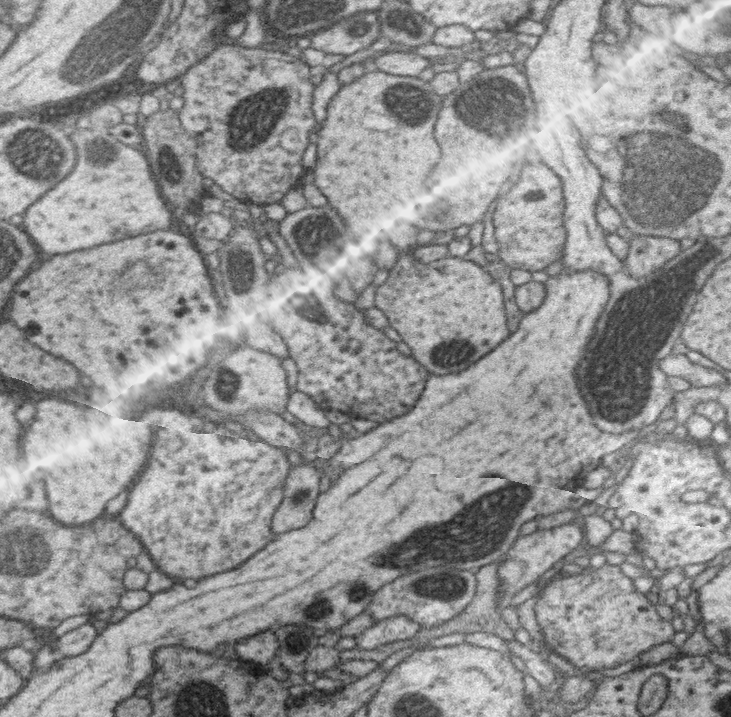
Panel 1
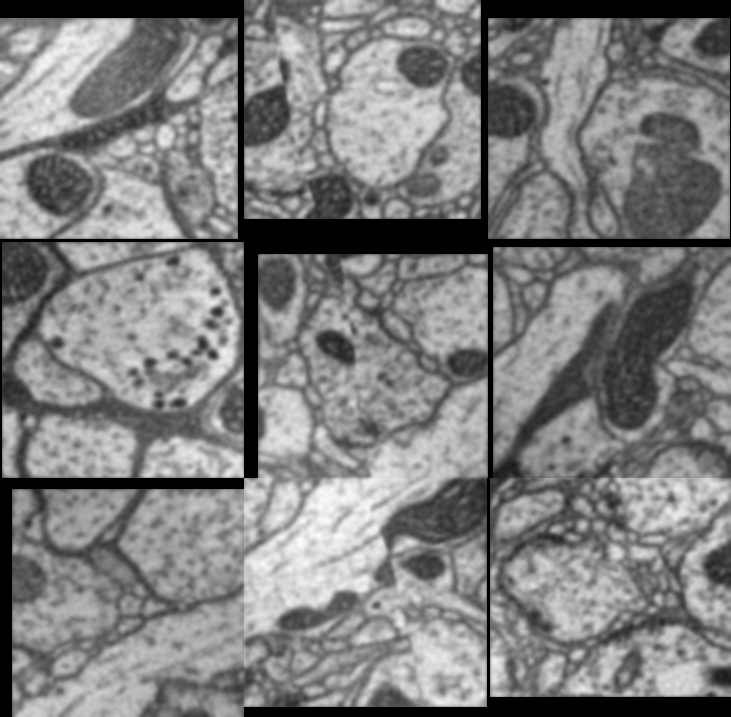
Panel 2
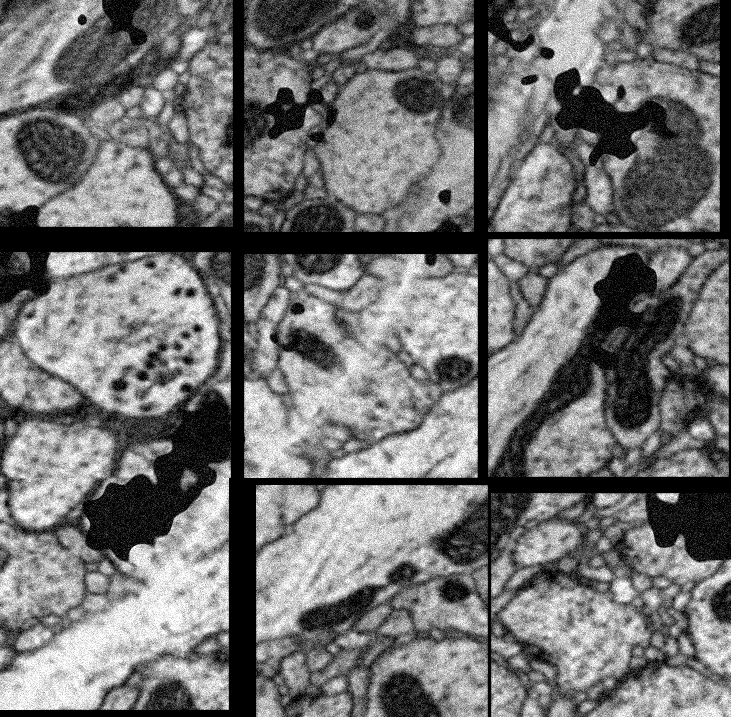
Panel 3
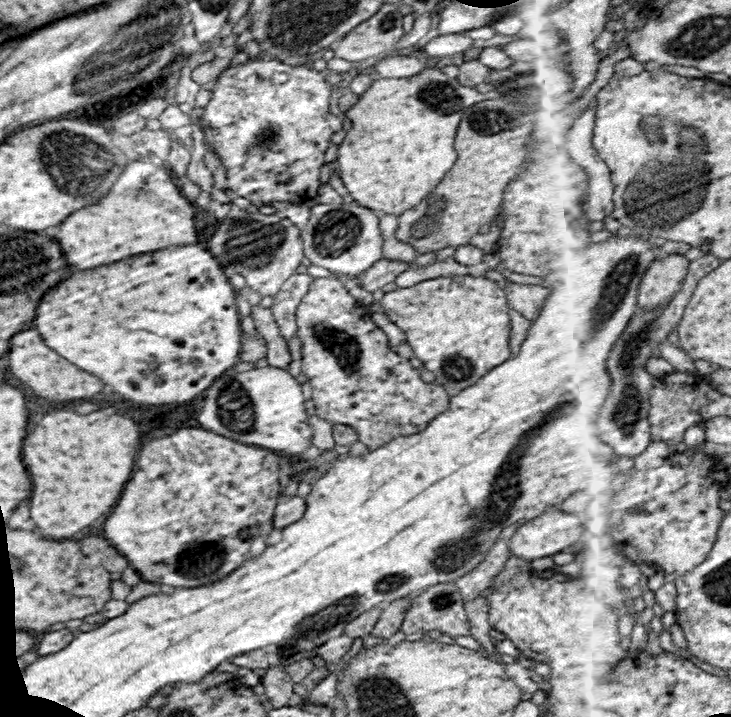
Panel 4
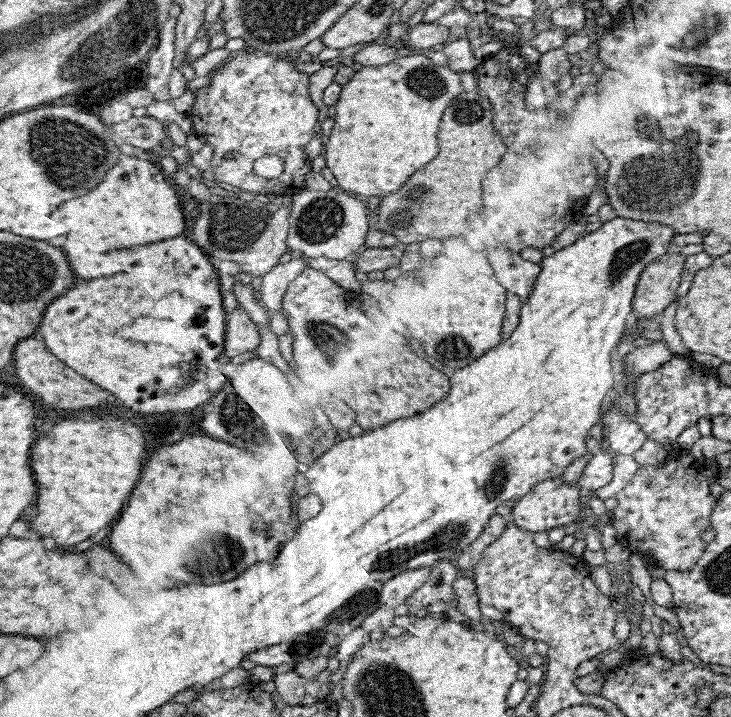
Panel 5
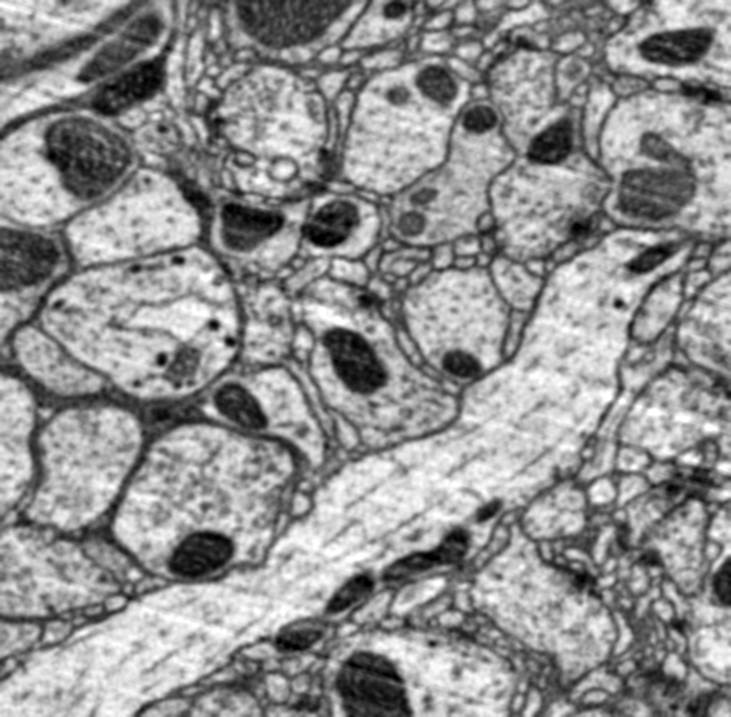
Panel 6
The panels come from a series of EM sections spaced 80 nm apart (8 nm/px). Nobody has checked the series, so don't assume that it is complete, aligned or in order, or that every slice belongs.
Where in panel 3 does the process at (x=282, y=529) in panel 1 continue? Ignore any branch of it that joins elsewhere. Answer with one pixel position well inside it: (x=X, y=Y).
(x=301, y=498)

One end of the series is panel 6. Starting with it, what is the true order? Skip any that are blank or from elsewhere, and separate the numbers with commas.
6, 5, 4, 3, 2, 1

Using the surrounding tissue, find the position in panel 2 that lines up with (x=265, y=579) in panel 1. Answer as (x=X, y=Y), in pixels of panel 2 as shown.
(x=247, y=583)

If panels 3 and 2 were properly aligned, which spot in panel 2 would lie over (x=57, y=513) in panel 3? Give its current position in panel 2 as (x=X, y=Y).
(x=93, y=537)

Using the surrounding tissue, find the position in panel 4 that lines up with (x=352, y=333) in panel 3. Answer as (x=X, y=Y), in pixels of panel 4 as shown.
(x=366, y=316)

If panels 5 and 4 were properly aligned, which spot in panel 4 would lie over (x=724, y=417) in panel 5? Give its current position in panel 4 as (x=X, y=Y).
(x=727, y=425)

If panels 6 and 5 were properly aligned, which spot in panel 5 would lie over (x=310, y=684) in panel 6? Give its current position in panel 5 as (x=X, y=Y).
(x=324, y=688)

